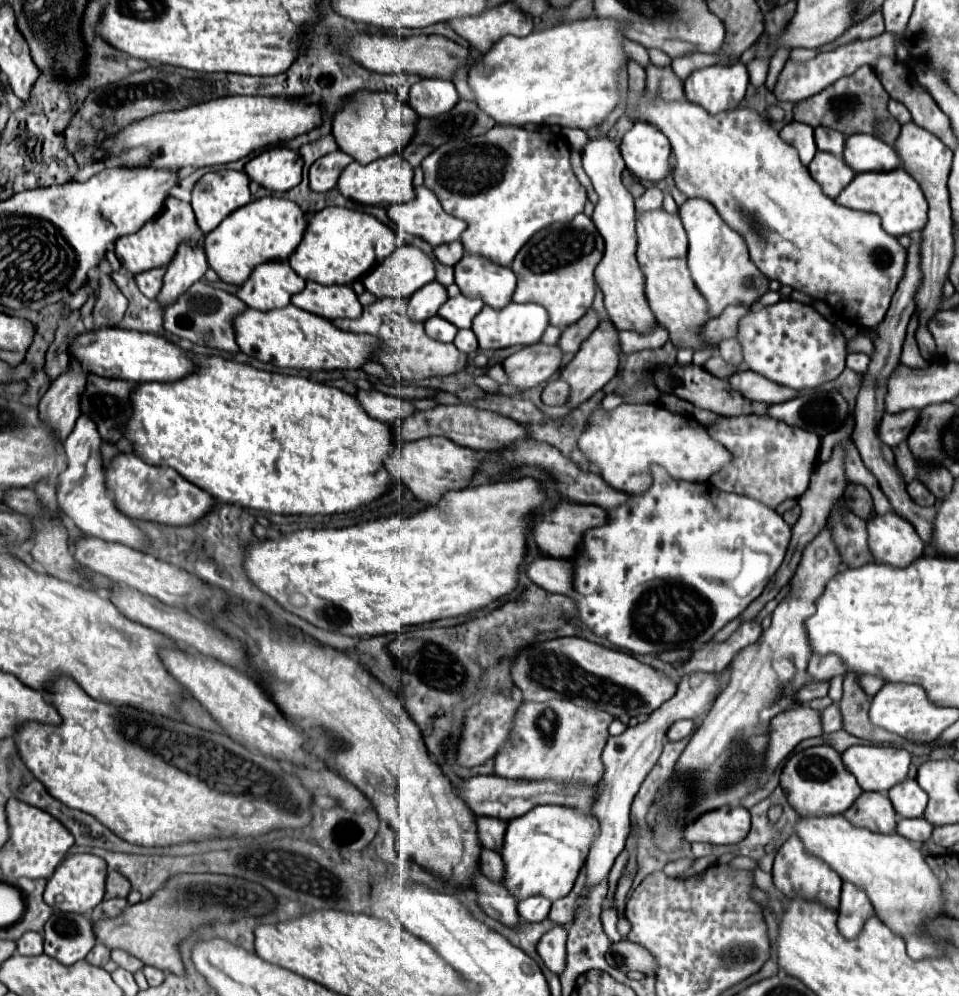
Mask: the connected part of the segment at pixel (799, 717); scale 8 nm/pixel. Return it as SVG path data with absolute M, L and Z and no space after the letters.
M801 705L771 719L769 745L765 751L765 773L773 773L777 765L803 741L821 735L819 711Z

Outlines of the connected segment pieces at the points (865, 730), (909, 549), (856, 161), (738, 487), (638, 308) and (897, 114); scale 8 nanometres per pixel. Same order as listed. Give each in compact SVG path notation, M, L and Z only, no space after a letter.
M847 673L843 681L843 699L839 701L839 709L843 715L843 729L855 737L867 739L871 743L905 743L905 739L879 729L869 723L869 697L861 691L857 683L857 675Z
M895 511L885 515L873 513L867 519L867 543L875 561L891 567L907 567L911 559L921 557L925 543L909 521Z
M851 135L845 141L843 159L851 165L857 173L863 171L891 171L901 165L897 151L875 139L873 135Z
M755 413L739 417L717 415L717 419L705 427L709 435L731 453L727 471L711 475L711 485L723 491L749 495L757 501L763 501L771 509L775 509L785 499L799 499L803 491L807 491L821 443L819 435L813 431L803 431L799 427L791 427L783 421Z
M607 135L589 139L587 145L583 147L583 167L599 195L599 201L593 213L593 223L597 231L601 233L601 237L605 239L605 255L595 269L595 281L605 295L605 309L617 331L633 329L633 331L645 333L655 323L655 317L647 305L645 291L643 291L645 281L643 281L643 275L641 275L641 269L635 257L635 247L637 247L635 205L633 205L631 193L625 189L621 181L625 161L619 153L619 145Z
M889 99L889 111L891 111L891 115L893 115L899 123L907 123L907 121L911 121L911 113L909 113L909 109L907 109L903 103L895 101L895 99Z

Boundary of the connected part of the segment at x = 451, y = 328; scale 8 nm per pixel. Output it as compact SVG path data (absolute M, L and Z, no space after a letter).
M431 317L429 321L425 321L425 331L431 339L437 339L441 343L451 343L457 335L457 327L439 317Z

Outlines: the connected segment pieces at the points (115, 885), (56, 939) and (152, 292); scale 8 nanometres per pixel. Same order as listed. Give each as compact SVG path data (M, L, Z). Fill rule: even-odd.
M109 871L107 873L107 891L105 891L105 899L113 899L113 897L127 897L131 891L131 883L117 871Z
M55 911L45 925L45 953L61 961L63 965L73 965L93 949L95 935L91 923L85 915Z
M159 267L159 269L149 269L149 271L143 271L139 275L135 275L135 281L141 289L143 295L147 295L149 299L157 299L159 291L161 291L161 285L163 285L163 275L165 275L165 267Z

